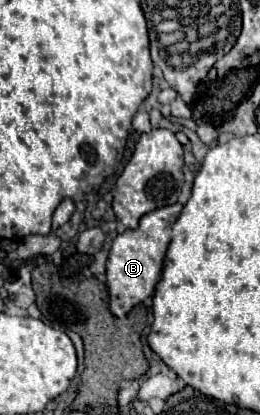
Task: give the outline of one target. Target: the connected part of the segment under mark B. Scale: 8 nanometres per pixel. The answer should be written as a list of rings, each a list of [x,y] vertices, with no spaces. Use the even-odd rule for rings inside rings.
[[[181,204],[165,206],[149,212],[139,220],[135,230],[125,230],[113,240],[107,258],[107,288],[109,288],[109,308],[115,316],[125,316],[135,304],[149,298],[161,276],[165,250],[171,240],[171,226],[181,214]]]

